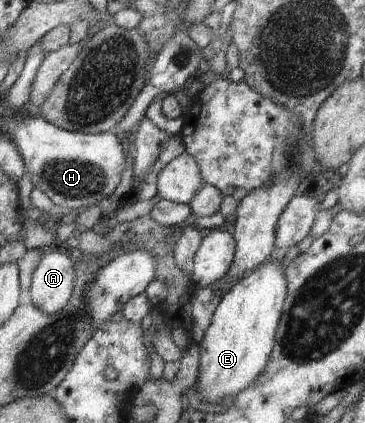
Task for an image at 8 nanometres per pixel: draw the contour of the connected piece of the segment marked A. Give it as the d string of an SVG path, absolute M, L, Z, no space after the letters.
M45 248L42 259L29 271L33 275L29 294L35 308L52 315L69 302L76 282L74 266L70 253Z

